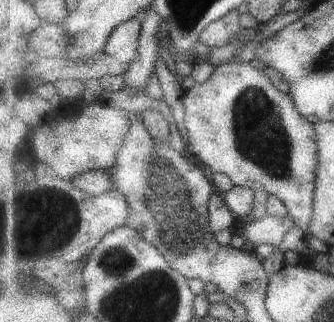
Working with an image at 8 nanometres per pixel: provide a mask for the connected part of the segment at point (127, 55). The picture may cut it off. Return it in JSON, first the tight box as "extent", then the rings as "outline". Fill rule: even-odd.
{"extent":[104,17,141,64],"outline":[[[141,17],[122,24],[110,36],[104,55],[127,61],[129,64],[134,62],[137,58],[141,29]]]}

